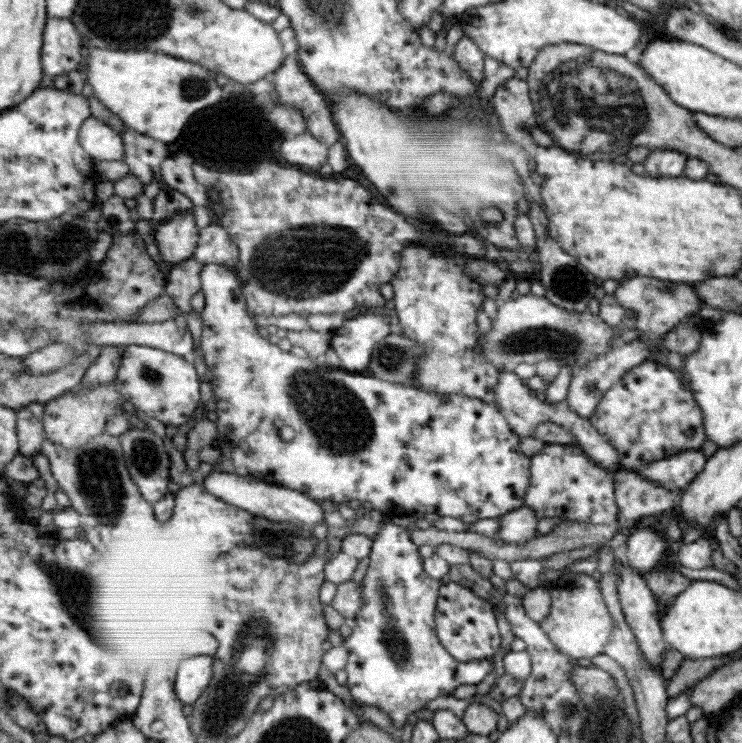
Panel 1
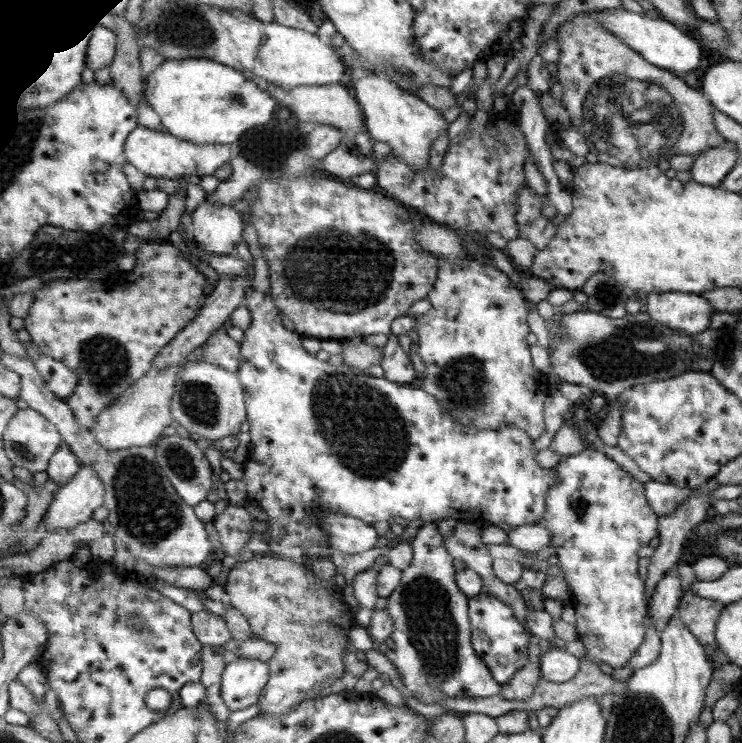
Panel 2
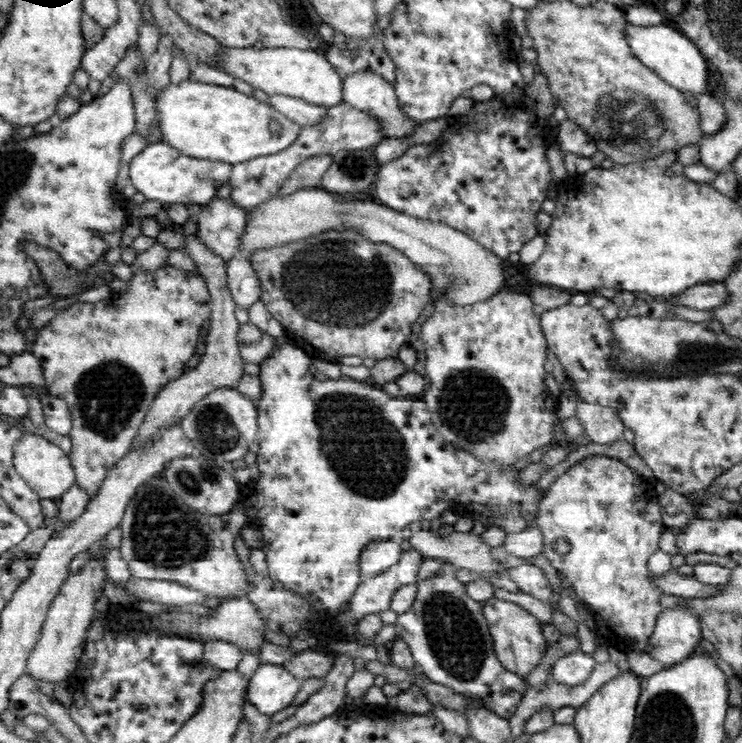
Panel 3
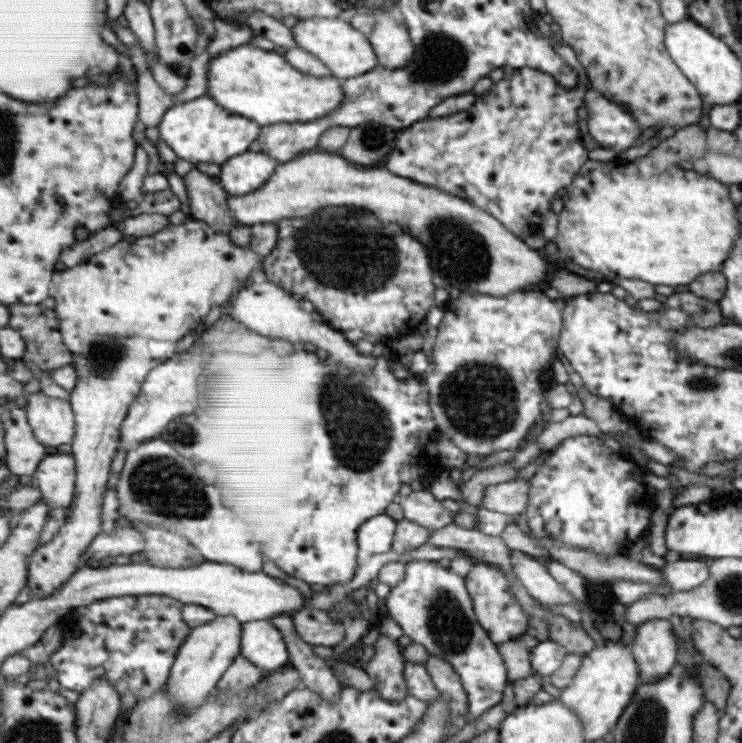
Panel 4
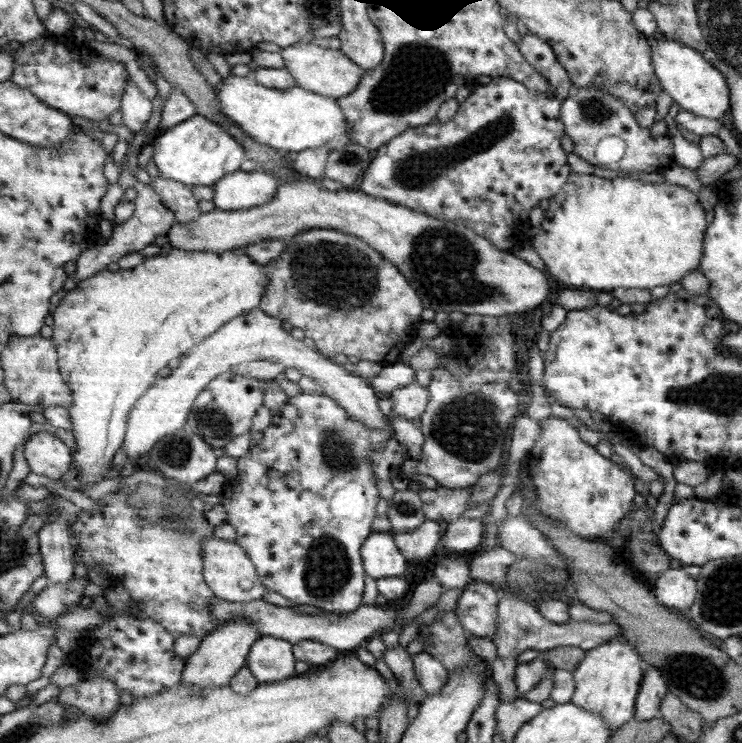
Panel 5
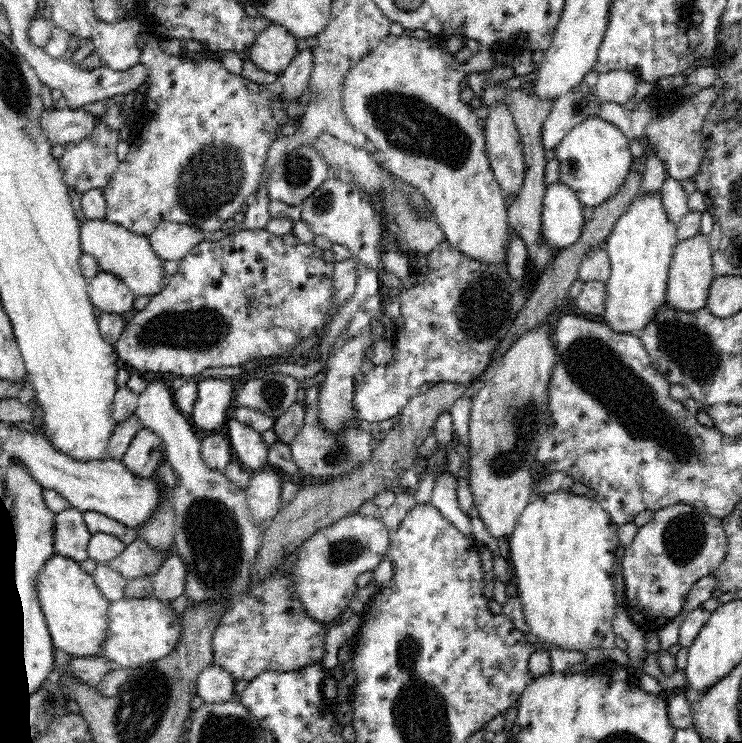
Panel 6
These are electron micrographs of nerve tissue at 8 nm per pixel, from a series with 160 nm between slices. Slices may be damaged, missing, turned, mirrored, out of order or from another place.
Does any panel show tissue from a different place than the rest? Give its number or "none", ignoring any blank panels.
none

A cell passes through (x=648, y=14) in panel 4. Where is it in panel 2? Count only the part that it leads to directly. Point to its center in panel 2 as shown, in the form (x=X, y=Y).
(x=635, y=115)

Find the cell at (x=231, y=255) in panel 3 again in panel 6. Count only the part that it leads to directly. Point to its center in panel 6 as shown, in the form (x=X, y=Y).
(x=562, y=220)

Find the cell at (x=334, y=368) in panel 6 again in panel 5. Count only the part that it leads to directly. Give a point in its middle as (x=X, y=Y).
(x=255, y=336)

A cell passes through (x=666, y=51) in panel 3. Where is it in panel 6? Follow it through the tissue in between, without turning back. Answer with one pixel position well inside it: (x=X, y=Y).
(x=720, y=647)

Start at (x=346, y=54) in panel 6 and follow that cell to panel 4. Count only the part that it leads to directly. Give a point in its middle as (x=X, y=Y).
(x=40, y=326)

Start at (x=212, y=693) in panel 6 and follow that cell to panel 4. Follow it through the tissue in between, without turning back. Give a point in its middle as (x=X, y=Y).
(x=683, y=575)

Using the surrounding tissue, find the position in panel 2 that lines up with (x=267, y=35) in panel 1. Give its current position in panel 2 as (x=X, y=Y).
(x=306, y=45)

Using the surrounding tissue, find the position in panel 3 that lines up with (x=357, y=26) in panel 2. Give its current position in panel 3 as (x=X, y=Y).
(x=350, y=39)

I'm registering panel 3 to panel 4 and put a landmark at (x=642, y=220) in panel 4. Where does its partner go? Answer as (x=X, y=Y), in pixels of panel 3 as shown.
(x=625, y=230)

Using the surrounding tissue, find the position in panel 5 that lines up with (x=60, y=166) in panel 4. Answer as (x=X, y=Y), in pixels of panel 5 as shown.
(x=41, y=195)

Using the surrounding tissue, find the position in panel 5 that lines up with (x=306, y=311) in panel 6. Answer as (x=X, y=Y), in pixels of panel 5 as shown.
(x=319, y=458)

